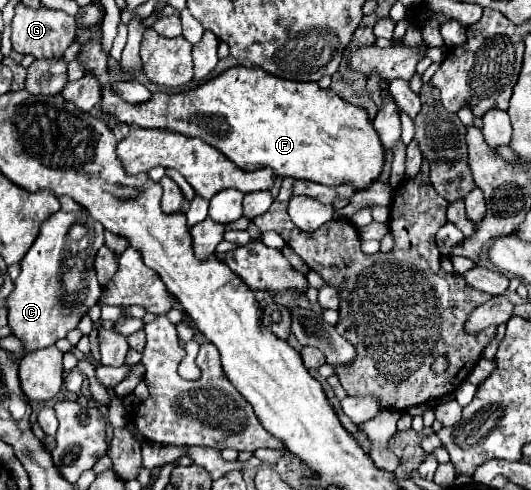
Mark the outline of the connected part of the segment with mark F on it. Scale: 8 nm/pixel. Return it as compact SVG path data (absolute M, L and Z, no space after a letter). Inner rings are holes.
M102 20L86 32L78 30L75 41L84 43L86 70L100 80L102 110L114 114L120 122L196 136L216 146L242 170L272 168L278 176L304 178L326 186L350 182L354 188L370 186L382 172L384 148L364 108L344 102L336 92L322 90L316 82L284 80L260 66L228 68L220 76L178 94L154 92L150 102L122 102L112 94L109 84L109 56L102 52L101 24Z

